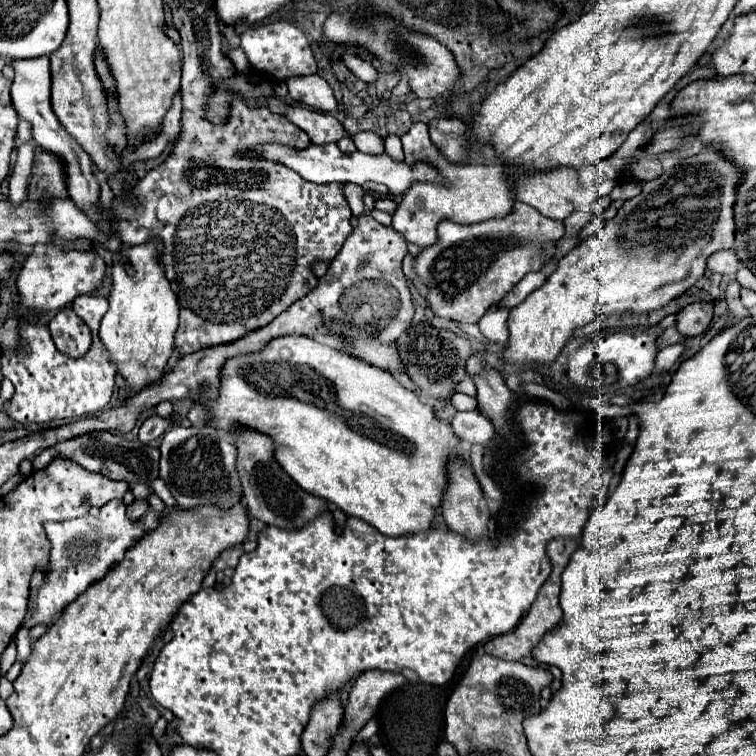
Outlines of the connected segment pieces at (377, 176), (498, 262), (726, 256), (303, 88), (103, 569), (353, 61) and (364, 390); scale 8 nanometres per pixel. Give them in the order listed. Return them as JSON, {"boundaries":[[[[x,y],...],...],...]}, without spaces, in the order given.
{"boundaries":[[[[262,143],[260,147],[246,149],[240,155],[242,157],[250,157],[250,159],[264,157],[268,161],[282,163],[288,169],[296,171],[298,175],[302,175],[306,181],[312,181],[312,183],[346,183],[346,181],[348,183],[356,183],[356,185],[364,185],[368,181],[384,183],[384,185],[388,185],[392,195],[404,193],[416,181],[428,181],[428,183],[440,183],[442,181],[440,173],[428,163],[406,165],[406,163],[398,163],[398,161],[390,159],[386,153],[382,153],[382,155],[366,155],[366,153],[354,151],[354,153],[346,155],[346,153],[342,153],[338,149],[336,143],[328,143],[328,145],[314,145],[312,143],[306,149],[290,149],[290,147],[280,145],[280,143]]],[[[516,201],[514,211],[502,219],[488,219],[474,225],[454,225],[454,223],[440,223],[438,225],[438,243],[422,249],[416,257],[414,271],[420,279],[430,287],[428,305],[430,309],[446,319],[458,323],[478,323],[478,319],[496,305],[512,287],[530,271],[542,271],[542,267],[550,261],[542,255],[542,247],[548,241],[558,241],[564,235],[564,223],[560,220],[548,219],[534,207]]],[[[726,249],[726,251],[718,251],[708,259],[708,269],[712,273],[720,273],[720,275],[730,275],[734,277],[738,271],[738,255],[734,255],[734,249]]],[[[320,75],[294,77],[286,81],[288,93],[294,101],[314,109],[314,111],[332,111],[338,109],[338,103],[332,95],[330,85]]],[[[114,499],[100,507],[100,515],[78,517],[68,521],[46,523],[46,537],[50,539],[50,563],[42,585],[30,591],[28,615],[22,627],[32,629],[36,625],[52,625],[52,617],[60,613],[68,603],[72,603],[80,593],[84,593],[92,583],[106,577],[106,573],[124,559],[124,553],[136,545],[144,535],[146,527],[140,519],[130,519],[126,515],[126,505],[122,499]]],[[[348,49],[342,53],[342,61],[344,61],[344,65],[346,65],[360,81],[364,81],[364,83],[376,81],[378,73],[376,73],[376,69],[371,62],[362,61],[360,57],[356,57],[356,55],[354,55],[352,51],[348,51]]],[[[282,335],[276,337],[268,343],[268,347],[264,347],[262,351],[254,351],[254,353],[246,353],[246,355],[236,355],[230,357],[224,363],[224,369],[220,373],[220,389],[218,389],[218,397],[216,399],[208,399],[204,397],[200,391],[190,393],[190,399],[194,403],[204,405],[210,411],[210,423],[212,427],[224,431],[226,435],[234,433],[234,429],[238,427],[246,427],[258,433],[264,433],[268,437],[272,437],[274,441],[274,459],[278,459],[278,465],[298,483],[298,487],[302,487],[304,491],[310,491],[312,495],[318,495],[330,503],[334,503],[336,507],[340,507],[346,515],[358,517],[370,525],[374,525],[380,533],[390,535],[390,537],[398,537],[398,535],[406,535],[406,533],[418,533],[418,531],[426,531],[432,527],[432,519],[436,515],[436,509],[442,503],[442,493],[446,489],[446,463],[450,457],[462,457],[462,447],[460,447],[460,439],[454,435],[452,427],[438,421],[432,415],[432,407],[424,405],[418,401],[418,397],[406,389],[404,385],[400,385],[390,373],[372,367],[364,361],[358,361],[338,349],[326,347],[322,343],[316,343],[308,337],[300,337],[300,335]]]]}

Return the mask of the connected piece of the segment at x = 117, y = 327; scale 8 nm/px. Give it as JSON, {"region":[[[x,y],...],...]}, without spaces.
{"region":[[[144,243],[122,247],[122,259],[134,267],[134,275],[126,275],[126,267],[112,259],[112,289],[108,295],[108,311],[100,323],[100,339],[106,345],[120,375],[138,393],[146,385],[158,381],[166,373],[168,357],[174,349],[174,331],[178,325],[178,303],[170,281],[158,263],[162,243]]]}

